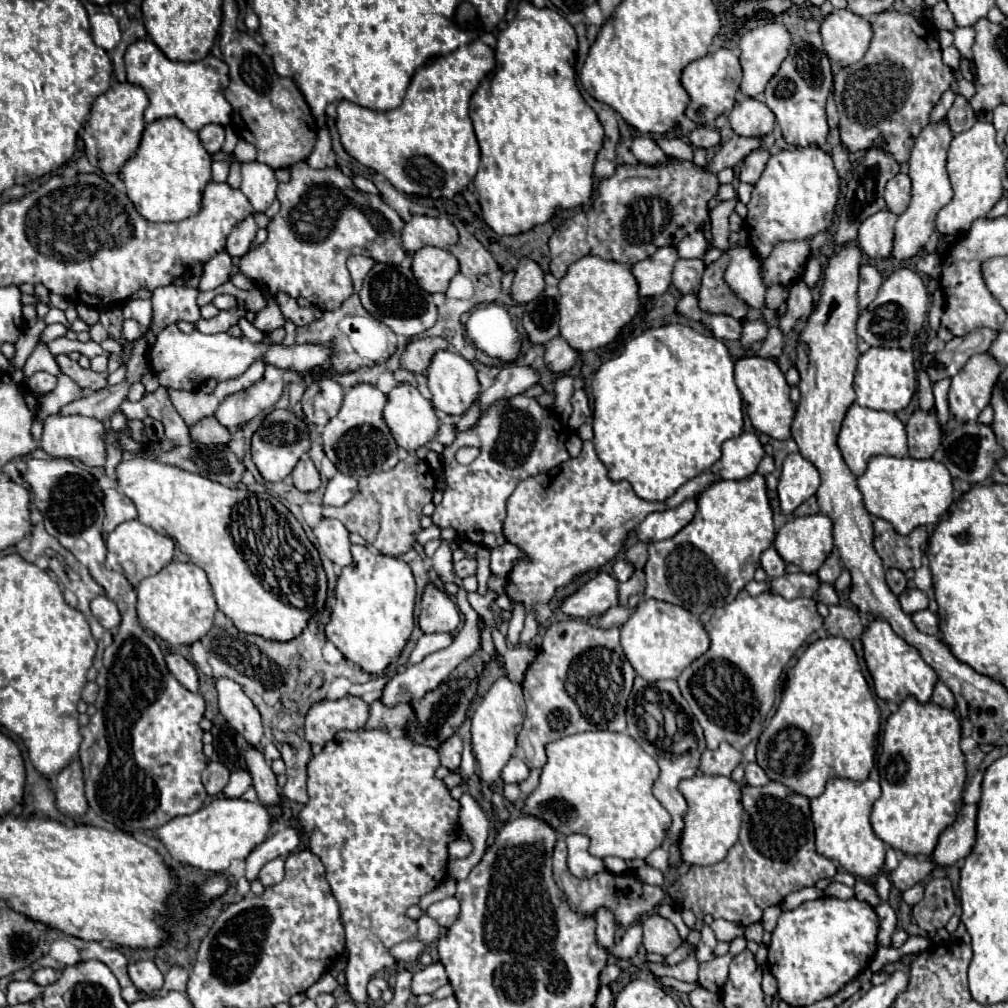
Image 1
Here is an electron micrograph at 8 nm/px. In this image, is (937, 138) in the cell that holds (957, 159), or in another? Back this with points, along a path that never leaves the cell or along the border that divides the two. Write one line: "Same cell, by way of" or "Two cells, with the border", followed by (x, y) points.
Two cells, with the border (936, 232), (936, 216), (953, 198), (953, 190), (948, 178), (946, 162), (948, 148), (955, 135)

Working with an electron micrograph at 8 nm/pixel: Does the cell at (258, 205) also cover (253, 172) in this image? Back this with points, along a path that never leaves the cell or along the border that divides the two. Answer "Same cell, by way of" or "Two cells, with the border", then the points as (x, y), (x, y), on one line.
Same cell, by way of (256, 189)

